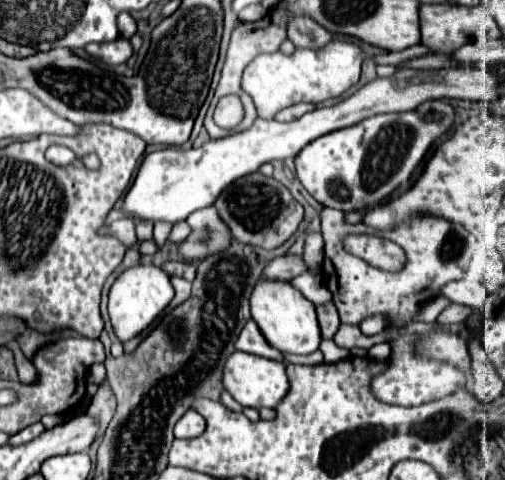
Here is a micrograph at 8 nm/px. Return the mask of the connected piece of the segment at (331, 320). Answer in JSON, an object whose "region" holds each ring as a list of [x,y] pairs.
{"region":[[[333,302],[325,304],[325,306],[317,306],[317,320],[321,326],[321,338],[333,338],[337,328],[339,328],[339,316],[337,316],[337,308]]]}

